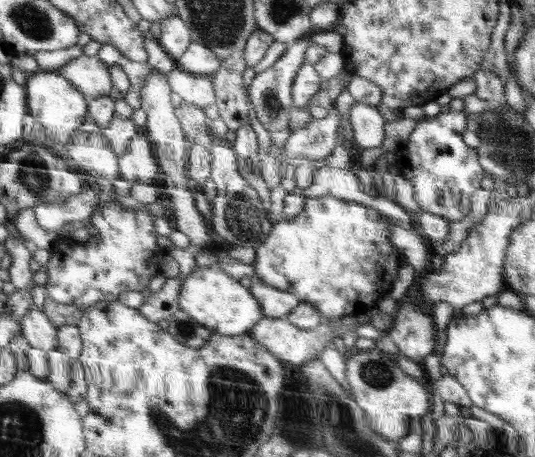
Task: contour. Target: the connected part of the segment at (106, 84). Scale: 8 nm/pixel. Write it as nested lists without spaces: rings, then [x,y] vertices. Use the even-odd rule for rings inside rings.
[[[85,56],[69,61],[56,73],[65,76],[78,91],[86,96],[108,96],[113,83],[109,67],[98,56]]]

